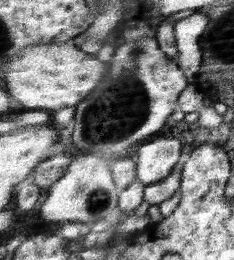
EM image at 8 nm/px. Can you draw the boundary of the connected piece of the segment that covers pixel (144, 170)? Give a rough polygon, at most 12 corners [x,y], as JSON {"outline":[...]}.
{"outline":[[154,137],[134,153],[147,186],[180,163],[178,137]]}

